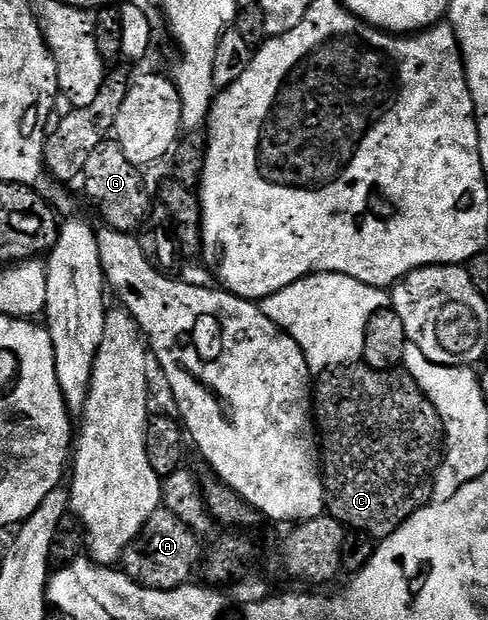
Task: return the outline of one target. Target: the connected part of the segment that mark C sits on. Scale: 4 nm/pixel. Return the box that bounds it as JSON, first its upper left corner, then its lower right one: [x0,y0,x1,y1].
[314,364,446,540]

